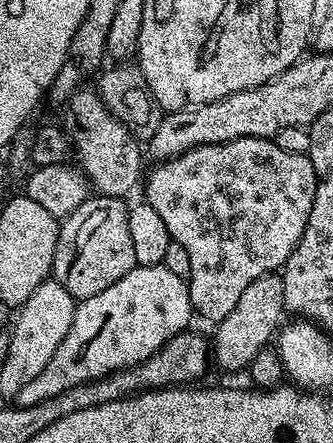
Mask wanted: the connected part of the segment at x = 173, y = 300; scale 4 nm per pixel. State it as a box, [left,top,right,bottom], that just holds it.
[17,264,193,408]

